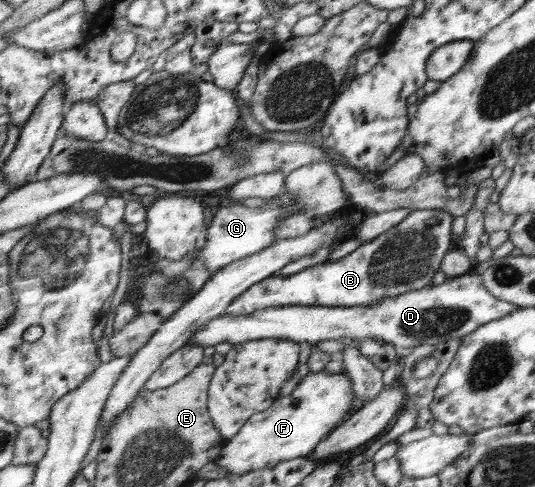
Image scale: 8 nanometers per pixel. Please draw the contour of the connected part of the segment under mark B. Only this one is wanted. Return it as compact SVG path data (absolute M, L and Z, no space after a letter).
M442 209L412 210L394 228L378 235L369 243L364 243L347 256L332 262L326 261L318 266L310 267L289 276L272 275L266 280L252 285L246 292L238 296L227 307L225 315L238 317L250 315L260 309L278 308L279 306L326 306L326 307L352 307L360 305L376 305L380 301L396 296L403 296L408 292L424 289L432 283L432 277L440 269L440 263L446 259L452 243L452 221L454 216Z

